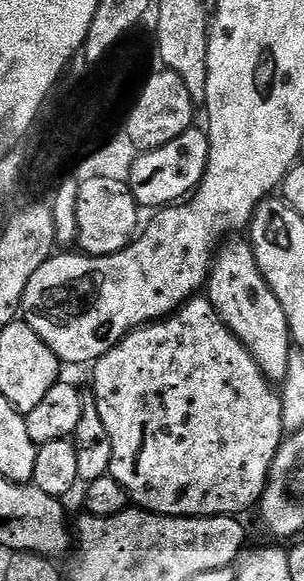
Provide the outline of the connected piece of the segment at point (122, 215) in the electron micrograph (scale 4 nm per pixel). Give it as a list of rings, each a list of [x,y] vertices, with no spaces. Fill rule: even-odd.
[[[101,178],[79,182],[79,191],[77,192],[78,249],[92,258],[100,258],[101,256],[109,256],[121,252],[133,241],[137,231],[140,229],[139,214],[141,214],[141,207],[136,204],[133,192],[127,187],[126,182]]]

